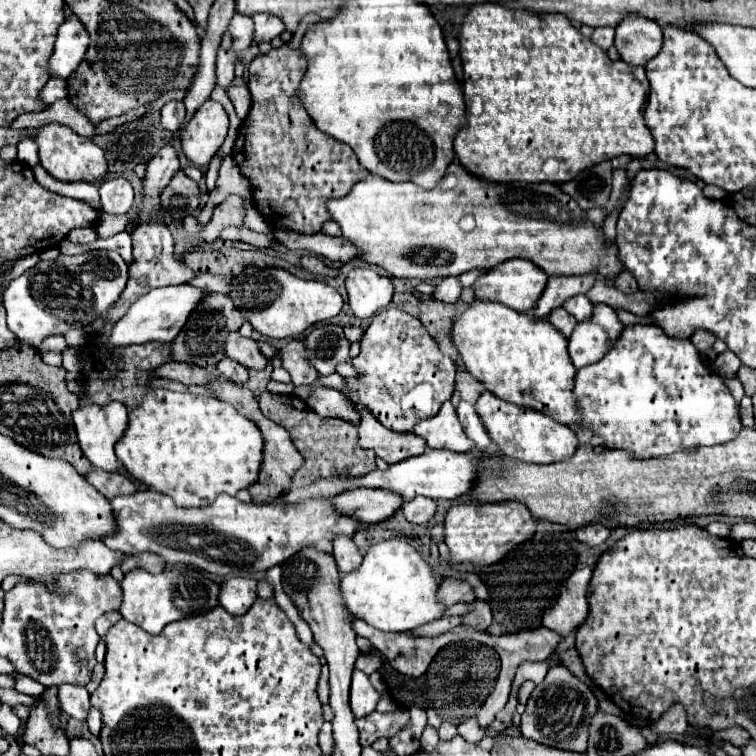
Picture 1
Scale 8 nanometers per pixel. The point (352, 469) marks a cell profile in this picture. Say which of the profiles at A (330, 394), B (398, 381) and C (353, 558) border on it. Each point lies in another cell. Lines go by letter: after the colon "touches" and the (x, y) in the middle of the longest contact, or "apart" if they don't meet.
A: touches (328, 416)
B: apart
C: apart

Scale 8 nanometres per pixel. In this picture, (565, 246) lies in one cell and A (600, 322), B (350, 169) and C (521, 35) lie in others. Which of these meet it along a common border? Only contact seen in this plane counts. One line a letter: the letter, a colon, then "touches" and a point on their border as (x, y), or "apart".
A: apart
B: touches (350, 190)
C: touches (503, 181)

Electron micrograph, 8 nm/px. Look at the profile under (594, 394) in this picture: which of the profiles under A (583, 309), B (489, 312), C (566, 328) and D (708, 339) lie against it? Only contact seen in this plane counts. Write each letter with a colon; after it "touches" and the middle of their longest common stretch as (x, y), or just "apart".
A: apart
B: touches (573, 398)
C: apart
D: touches (694, 345)

